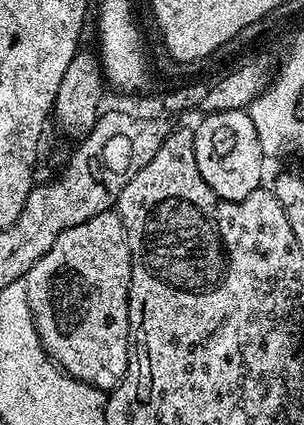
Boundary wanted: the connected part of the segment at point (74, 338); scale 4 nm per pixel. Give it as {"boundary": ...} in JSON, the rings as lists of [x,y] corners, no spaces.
{"boundary":[[[109,211],[102,215],[94,215],[94,219],[86,219],[86,223],[78,223],[78,227],[70,227],[54,239],[54,247],[34,263],[34,267],[26,278],[26,291],[28,292],[28,302],[32,318],[36,324],[38,335],[42,339],[42,347],[48,356],[74,379],[84,381],[88,385],[93,385],[105,391],[111,391],[119,385],[124,378],[124,373],[128,369],[128,359],[130,356],[130,338],[128,335],[128,292],[130,291],[130,279],[132,278],[132,256],[128,246],[128,236],[124,230],[124,221],[120,218],[119,212]]]}

